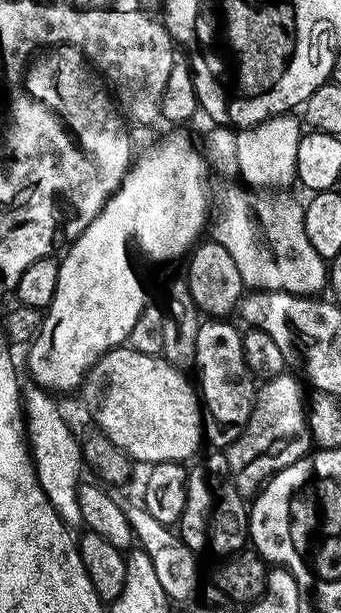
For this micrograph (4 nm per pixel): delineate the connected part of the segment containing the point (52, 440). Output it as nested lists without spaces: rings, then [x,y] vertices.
[[[32,390],[24,400],[22,420],[28,423],[26,440],[30,445],[30,459],[36,474],[39,491],[44,491],[46,499],[52,503],[52,508],[68,524],[76,524],[80,519],[77,491],[82,483],[82,454],[78,444],[72,441],[72,432],[60,413],[60,408],[52,400],[53,397],[42,390]]]

